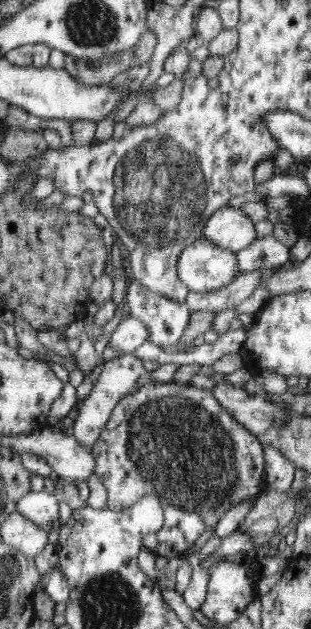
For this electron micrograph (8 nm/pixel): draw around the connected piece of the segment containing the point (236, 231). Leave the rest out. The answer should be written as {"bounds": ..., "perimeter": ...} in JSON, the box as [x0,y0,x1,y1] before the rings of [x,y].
{"bounds":[201,206,257,253],"perimeter":[[[227,206],[213,212],[201,235],[234,253],[243,250],[257,238],[253,220],[242,209]]]}

